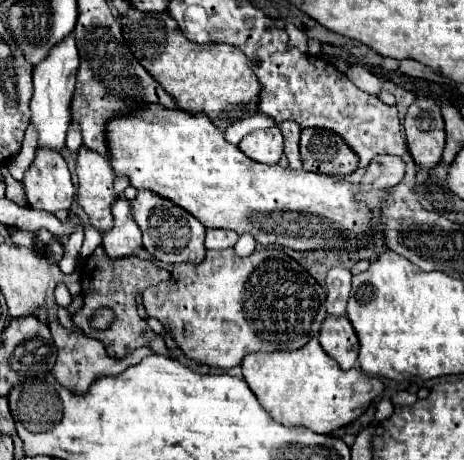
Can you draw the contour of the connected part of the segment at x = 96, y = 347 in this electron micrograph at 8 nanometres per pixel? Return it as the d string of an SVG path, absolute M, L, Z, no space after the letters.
M57 320L51 322L49 328L51 328L53 340L55 340L55 346L57 346L57 354L59 354L57 364L53 368L53 374L63 386L67 386L71 392L77 392L77 394L87 392L87 388L95 382L95 378L99 378L99 376L115 376L115 374L123 372L125 368L129 368L133 364L139 364L145 356L151 354L151 350L145 346L145 348L139 348L139 350L131 352L127 358L115 360L115 358L107 356L105 346L95 338L89 338L89 336L85 336L81 332L73 332L69 328L63 328Z

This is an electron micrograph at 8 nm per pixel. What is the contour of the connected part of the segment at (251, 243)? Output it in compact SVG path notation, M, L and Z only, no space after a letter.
M243 234L243 236L239 236L239 240L237 240L237 244L235 244L235 252L239 254L239 256L249 256L249 254L253 254L253 250L255 250L255 240L253 240L253 236L251 234Z

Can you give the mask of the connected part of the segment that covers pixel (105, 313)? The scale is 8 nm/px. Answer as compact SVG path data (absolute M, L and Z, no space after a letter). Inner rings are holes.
M103 308L103 310L97 310L97 312L93 314L91 326L93 326L93 328L99 328L99 330L105 330L107 326L111 326L111 322L113 322L113 314L111 314L107 308Z

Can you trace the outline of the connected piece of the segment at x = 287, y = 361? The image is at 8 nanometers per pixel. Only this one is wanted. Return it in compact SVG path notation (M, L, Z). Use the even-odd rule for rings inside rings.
M317 338L295 352L255 352L241 362L243 378L261 402L261 406L289 428L309 428L319 434L331 434L333 430L357 420L371 402L371 378L353 368L343 372L335 360L331 360L321 348Z

